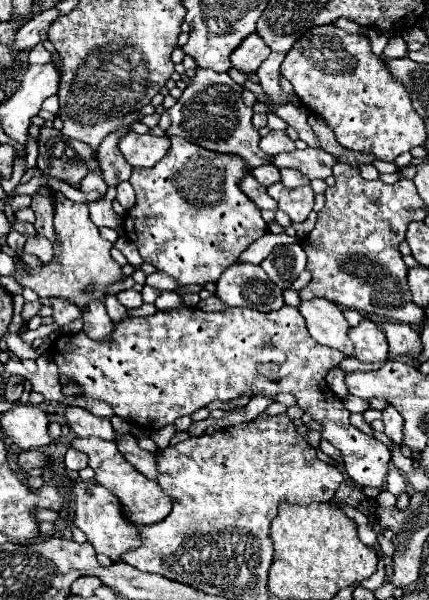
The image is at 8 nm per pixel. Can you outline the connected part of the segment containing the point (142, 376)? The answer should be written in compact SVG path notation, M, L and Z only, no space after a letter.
M283 305L279 311L257 313L247 307L225 307L219 313L205 313L199 307L179 307L169 311L157 311L153 317L137 317L123 319L115 323L109 341L93 341L85 337L85 333L77 333L67 337L69 343L75 343L75 349L67 349L53 357L61 371L63 385L69 379L75 379L83 387L83 397L93 397L107 401L115 415L123 417L129 423L135 423L143 429L163 429L165 425L175 423L175 419L183 415L191 415L201 407L207 407L211 401L233 401L243 395L255 397L265 395L273 397L277 393L291 393L299 407L311 415L313 421L321 423L321 439L335 445L345 457L347 475L361 487L377 487L383 489L385 475L389 471L391 453L389 449L377 441L355 429L349 423L349 411L343 401L333 395L329 389L325 375L329 369L335 369L345 355L337 349L317 345L305 327L305 319L301 317L297 307Z

